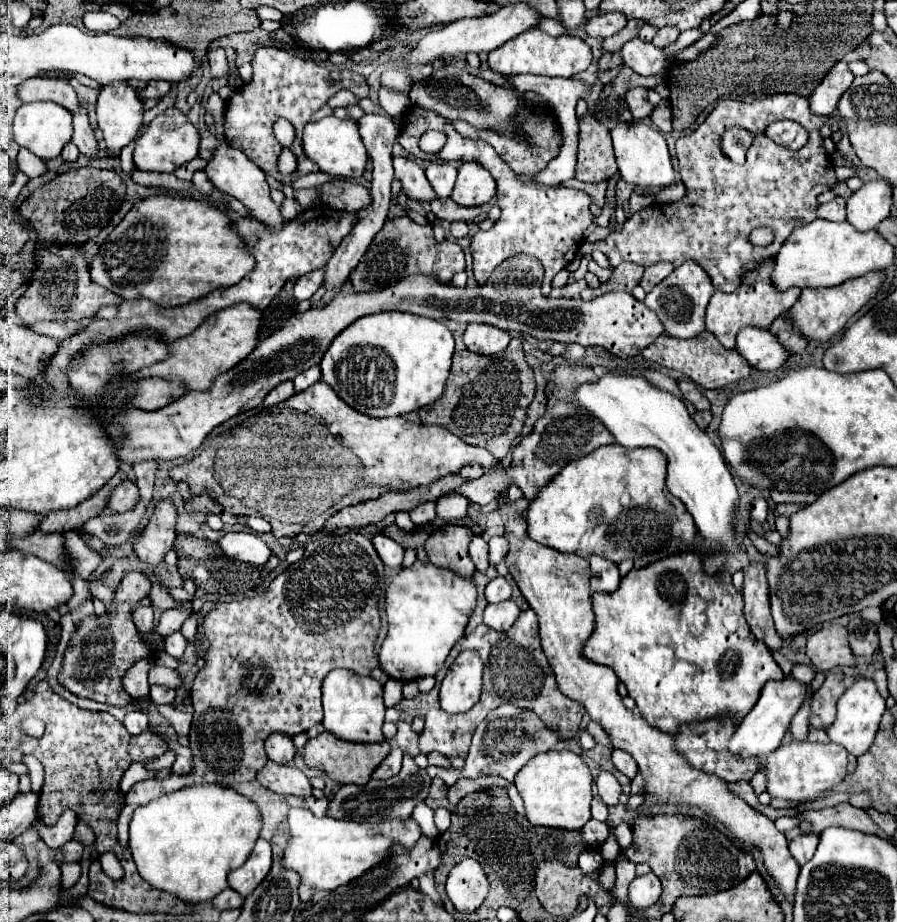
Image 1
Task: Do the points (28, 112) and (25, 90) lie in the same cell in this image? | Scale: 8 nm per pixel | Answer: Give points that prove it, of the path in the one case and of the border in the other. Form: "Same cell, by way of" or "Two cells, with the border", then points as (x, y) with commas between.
Two cells, with the border (23, 102), (32, 103), (50, 101), (53, 103), (57, 103), (57, 105), (64, 107), (65, 109), (67, 109), (67, 111), (70, 111), (73, 114)

